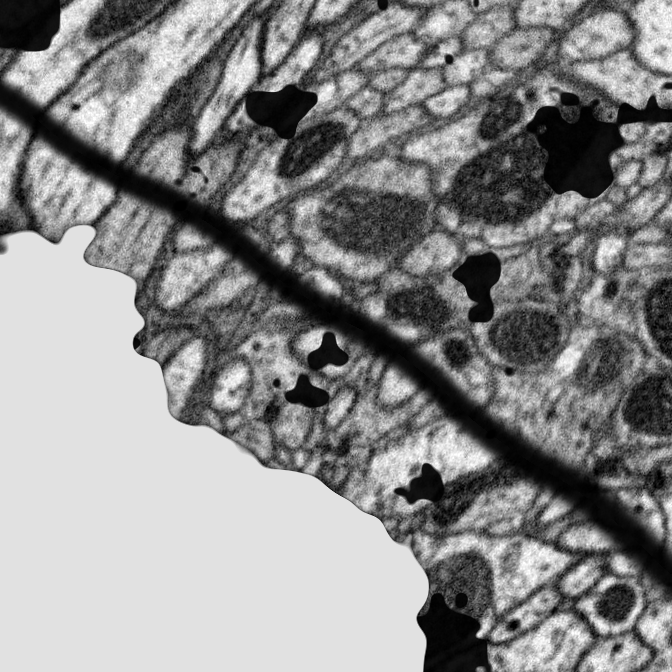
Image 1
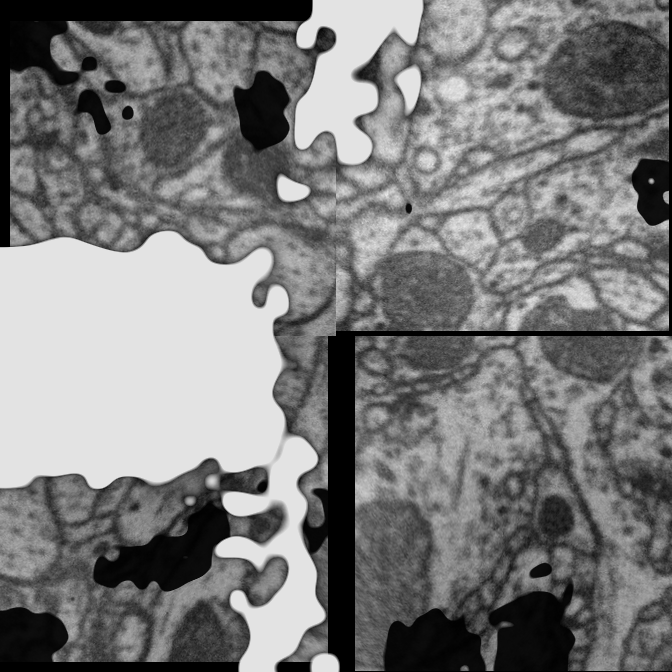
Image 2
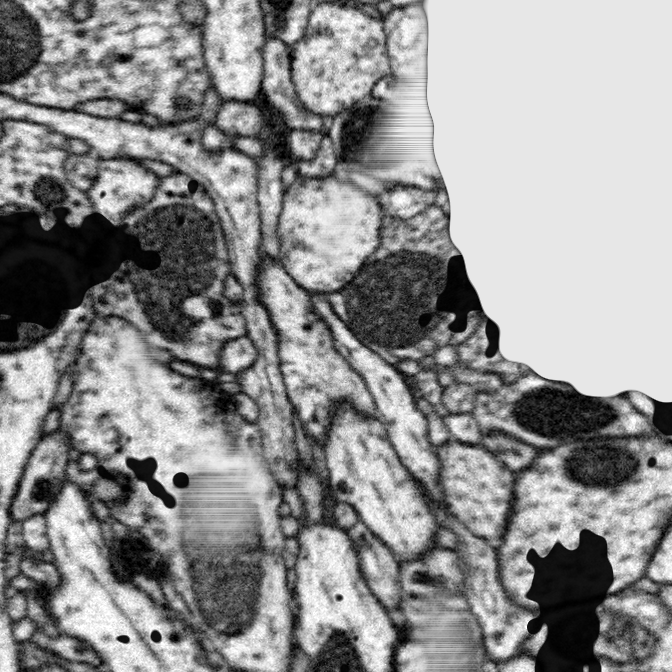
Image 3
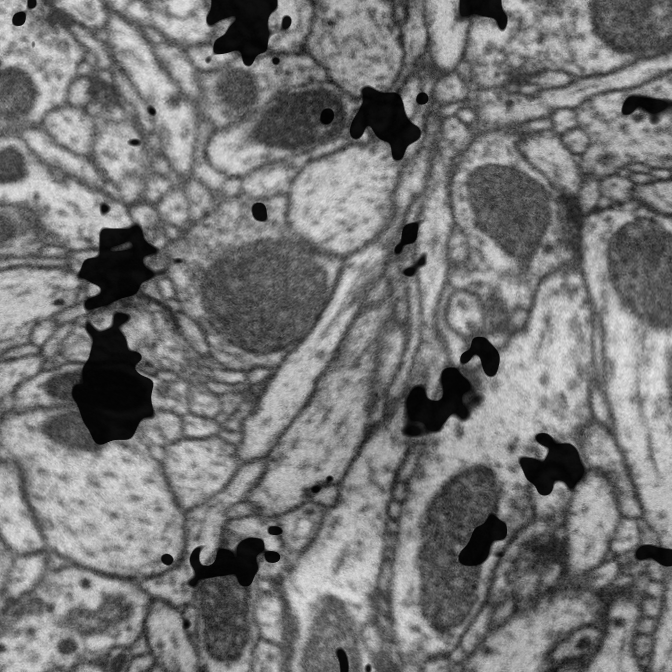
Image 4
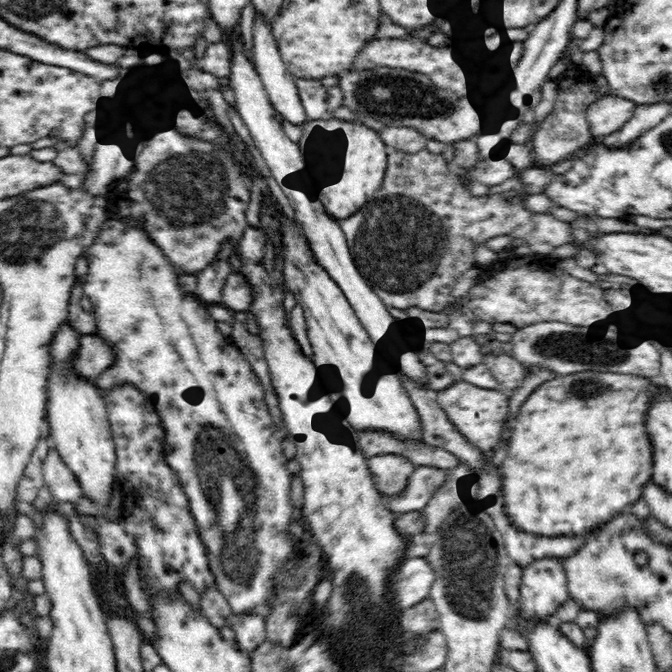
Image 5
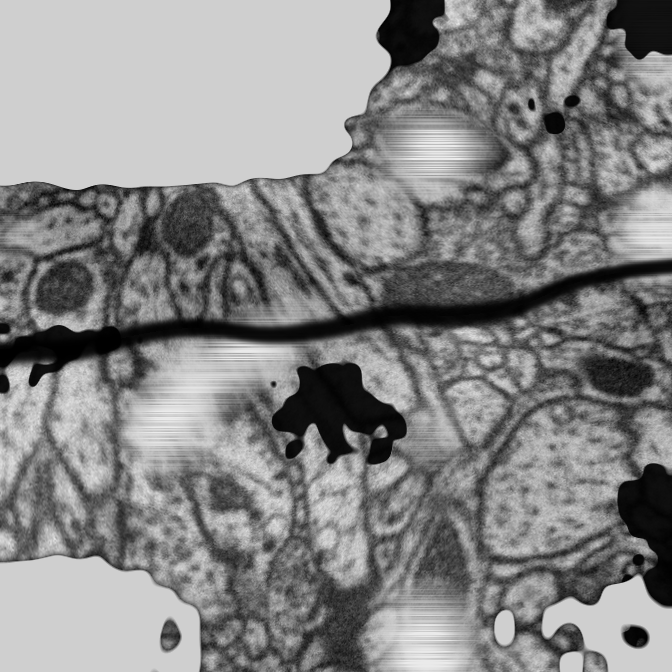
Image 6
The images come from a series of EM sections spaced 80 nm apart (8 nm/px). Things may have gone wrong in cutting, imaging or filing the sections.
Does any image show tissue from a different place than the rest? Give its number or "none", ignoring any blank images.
1

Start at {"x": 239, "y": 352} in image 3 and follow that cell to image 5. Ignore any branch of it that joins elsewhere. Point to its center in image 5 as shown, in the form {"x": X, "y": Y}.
{"x": 238, "y": 295}

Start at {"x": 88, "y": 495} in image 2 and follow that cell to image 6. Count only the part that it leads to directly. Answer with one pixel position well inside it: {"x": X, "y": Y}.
{"x": 478, "y": 408}

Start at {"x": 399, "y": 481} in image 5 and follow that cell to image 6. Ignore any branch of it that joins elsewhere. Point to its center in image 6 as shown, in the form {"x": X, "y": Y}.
{"x": 380, "y": 471}

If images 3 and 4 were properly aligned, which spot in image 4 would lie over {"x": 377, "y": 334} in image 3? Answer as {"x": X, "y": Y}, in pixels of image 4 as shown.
{"x": 289, "y": 335}

